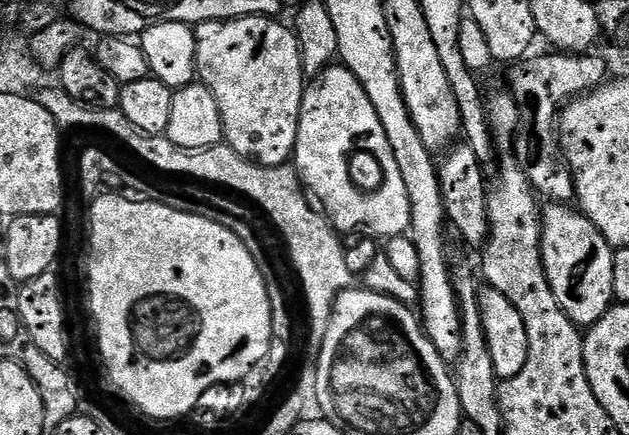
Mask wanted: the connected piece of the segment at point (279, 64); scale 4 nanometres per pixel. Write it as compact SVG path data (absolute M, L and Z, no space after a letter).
M240 17L234 21L208 21L196 26L197 35L197 77L200 84L205 85L211 95L215 95L215 103L219 103L219 115L225 132L224 144L230 145L235 152L250 161L257 161L260 165L284 165L294 156L296 147L297 128L300 121L300 107L303 103L304 93L307 86L307 78L301 62L301 44L297 42L296 32L285 25L280 25L280 20L271 17Z

